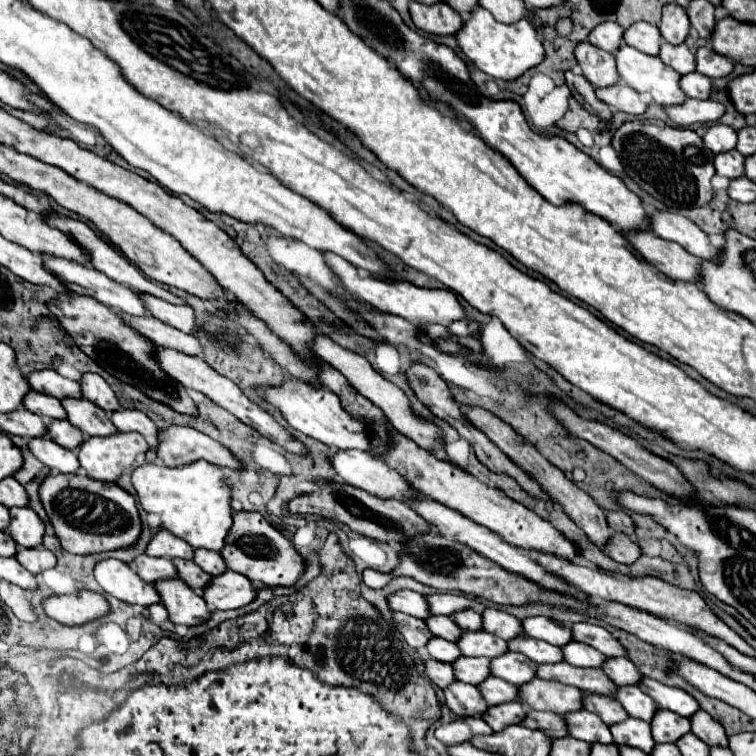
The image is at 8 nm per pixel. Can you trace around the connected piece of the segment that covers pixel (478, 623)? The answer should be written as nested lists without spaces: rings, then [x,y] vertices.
[[[465,610],[465,612],[457,612],[453,616],[455,624],[461,626],[463,630],[483,630],[483,616],[479,612],[473,612],[473,610]]]

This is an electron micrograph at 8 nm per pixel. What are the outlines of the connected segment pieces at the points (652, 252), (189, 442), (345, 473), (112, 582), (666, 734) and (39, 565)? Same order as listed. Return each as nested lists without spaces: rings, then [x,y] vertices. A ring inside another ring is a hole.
[[[631,232],[625,236],[633,248],[657,270],[667,274],[673,280],[697,282],[701,278],[701,260],[683,252],[675,242],[663,240],[653,232]]]
[[[185,426],[167,428],[167,438],[159,442],[157,456],[167,466],[183,466],[195,460],[207,460],[211,464],[231,468],[231,470],[243,468],[243,464],[231,454],[227,446]]]
[[[339,450],[333,458],[333,468],[349,484],[379,496],[395,500],[411,500],[419,492],[413,490],[403,476],[391,470],[383,460],[377,460],[375,454],[359,450]]]
[[[119,560],[99,562],[95,566],[95,578],[107,594],[111,594],[127,604],[139,604],[139,606],[147,608],[147,606],[161,602],[155,586],[143,582],[131,566],[119,562]]]
[[[659,710],[653,716],[651,730],[653,730],[653,740],[657,744],[665,744],[665,742],[677,742],[681,736],[691,732],[691,724],[689,718],[675,716],[675,712]]]
[[[39,546],[39,548],[17,548],[17,560],[31,574],[39,574],[39,572],[49,570],[57,564],[55,554],[43,546]]]

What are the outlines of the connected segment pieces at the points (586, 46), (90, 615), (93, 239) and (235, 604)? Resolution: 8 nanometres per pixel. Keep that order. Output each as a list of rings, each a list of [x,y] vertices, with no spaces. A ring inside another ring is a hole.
[[[581,42],[575,48],[575,56],[577,56],[577,62],[583,70],[583,76],[595,88],[607,88],[607,86],[619,82],[619,72],[617,72],[617,64],[615,64],[613,54],[603,52],[589,42]]]
[[[81,590],[69,596],[49,596],[47,600],[43,600],[43,608],[47,616],[65,626],[81,626],[99,620],[111,610],[109,602],[101,594],[89,590]]]
[[[57,212],[51,214],[51,216],[47,216],[47,222],[49,222],[53,228],[59,228],[61,232],[69,234],[75,242],[79,242],[79,246],[83,246],[83,250],[91,256],[91,264],[93,264],[99,272],[103,272],[105,276],[109,276],[111,280],[115,280],[115,282],[119,282],[119,284],[131,288],[131,290],[137,292],[137,294],[151,294],[151,296],[163,298],[163,300],[173,302],[173,304],[185,304],[185,300],[177,298],[175,294],[171,294],[171,292],[165,290],[163,286],[159,286],[159,284],[155,284],[153,280],[149,280],[147,276],[143,276],[143,272],[141,272],[133,262],[129,262],[113,244],[109,244],[105,238],[101,238],[97,232],[93,232],[87,224],[83,224],[83,222],[79,222],[79,220],[73,220],[73,218],[65,218],[65,216],[57,214]]]
[[[227,570],[223,576],[215,576],[203,598],[213,610],[235,610],[243,608],[257,598],[257,588],[239,572]]]

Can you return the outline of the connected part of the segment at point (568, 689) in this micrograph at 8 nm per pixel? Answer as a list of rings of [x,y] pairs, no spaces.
[[[535,678],[519,686],[519,702],[535,710],[547,710],[563,716],[583,708],[583,692],[575,686]]]

